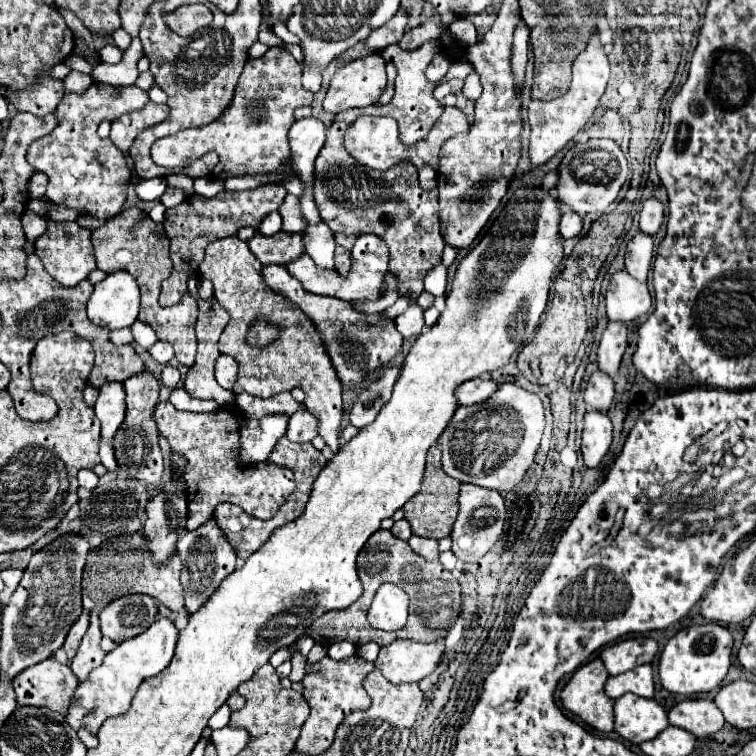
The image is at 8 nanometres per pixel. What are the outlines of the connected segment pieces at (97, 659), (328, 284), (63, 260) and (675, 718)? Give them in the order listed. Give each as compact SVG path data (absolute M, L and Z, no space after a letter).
M91 610L91 624L81 640L81 646L77 650L77 656L71 662L71 670L77 674L80 681L84 681L89 675L89 670L100 666L103 662L105 652L99 648L101 644L101 630L99 630L99 610Z
M363 234L359 236L359 240L353 246L353 254L351 254L351 274L347 278L339 276L333 270L323 270L319 268L307 254L299 256L299 260L293 260L291 264L287 264L287 272L297 278L303 288L311 294L319 294L319 296L333 296L339 300L377 300L379 298L379 286L387 274L387 264L389 264L389 252L387 252L387 244L383 244L383 240L375 234Z
M49 222L47 232L35 240L35 254L41 258L45 270L63 286L75 286L81 280L87 278L91 270L95 270L95 256L93 256L93 246L91 246L91 230L81 228L77 222Z
M683 700L669 710L669 724L705 738L719 732L725 718L713 700Z

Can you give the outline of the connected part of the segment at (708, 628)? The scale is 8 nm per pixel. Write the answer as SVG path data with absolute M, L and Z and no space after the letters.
M709 622L701 626L689 626L681 632L677 632L663 648L659 656L659 680L661 686L673 694L691 696L691 694L703 694L715 690L729 666L731 666L731 648L733 648L733 636L727 628L721 624Z

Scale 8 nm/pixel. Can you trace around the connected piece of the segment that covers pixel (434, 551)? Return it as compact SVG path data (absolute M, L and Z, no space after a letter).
M411 536L409 538L409 546L423 558L427 560L437 560L439 558L439 548L437 548L437 540L431 538L421 538L421 536Z

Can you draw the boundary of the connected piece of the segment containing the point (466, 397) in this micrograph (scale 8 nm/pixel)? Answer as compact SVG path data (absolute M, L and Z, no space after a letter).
M475 378L475 380L467 380L463 382L457 390L455 390L455 398L459 400L459 404L463 406L471 406L475 402L483 402L491 396L491 392L497 390L497 384L489 378Z

